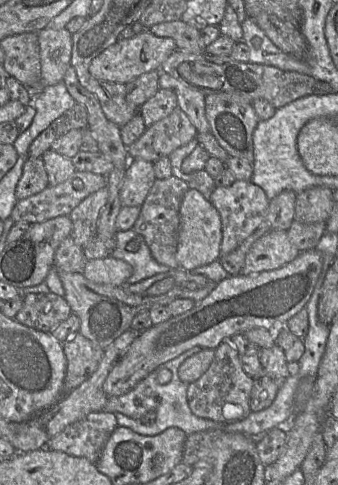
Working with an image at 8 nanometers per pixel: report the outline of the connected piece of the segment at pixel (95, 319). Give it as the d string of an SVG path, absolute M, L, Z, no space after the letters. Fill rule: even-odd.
M54 266L54 269L56 270L58 276L59 276L61 282L62 282L62 285L63 285L63 288L64 288L64 292L65 292L65 294L64 294L65 300L68 302L72 313L75 314L76 316L78 316L79 319L80 319L81 324L80 324L79 333L82 334L84 337L86 337L91 342L93 342L94 344L98 345L99 347L101 347L104 350L107 349L125 331L131 329L132 320L134 319L134 317L139 312L144 311L144 310L150 310L150 309L153 309L153 308L156 308L156 307L159 307L159 306L165 306L166 307L171 302L173 302L174 300L180 298L180 295L182 293L182 290L183 290L179 286L175 285L170 291L168 291L166 294L163 294L163 295L159 295L159 296L138 295L138 294L132 294L132 293L128 292L126 287L124 287L124 286L119 287L119 286L113 286L113 285L107 285L107 284L98 284L98 283L94 283L92 281L87 280L82 273L65 272L65 271L57 269L55 266Z

